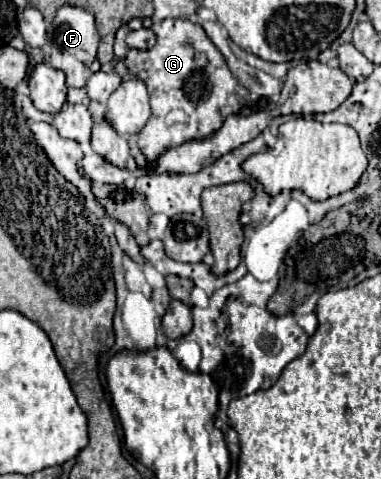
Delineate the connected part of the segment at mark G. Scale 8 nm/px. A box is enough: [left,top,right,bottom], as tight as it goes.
[125,19,249,161]

